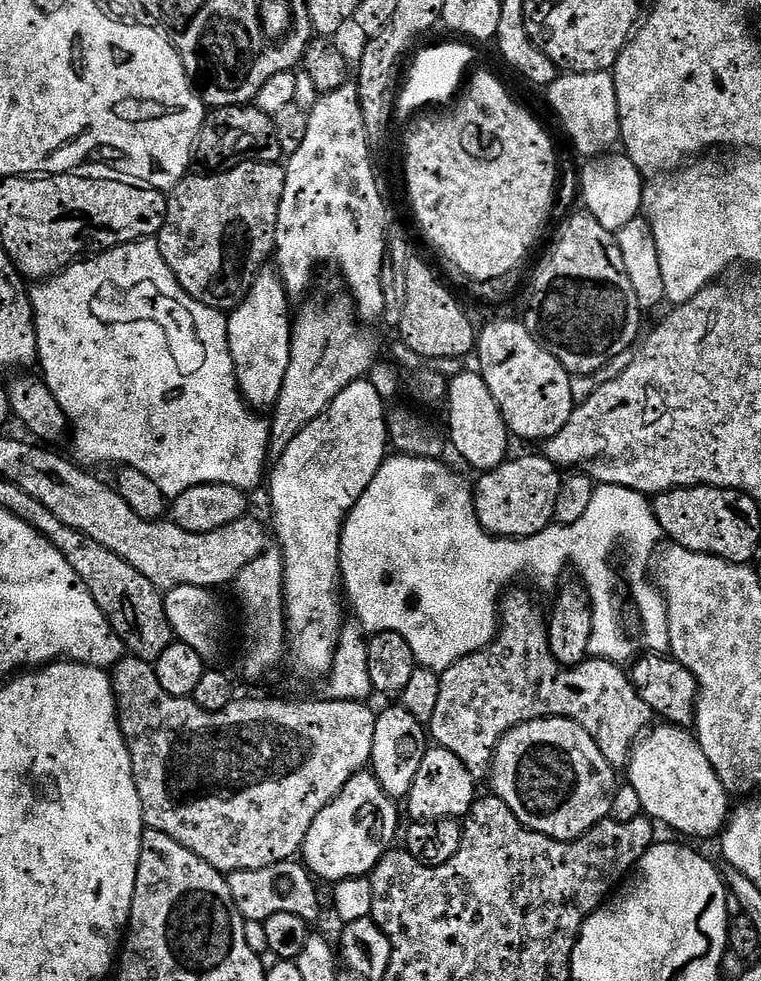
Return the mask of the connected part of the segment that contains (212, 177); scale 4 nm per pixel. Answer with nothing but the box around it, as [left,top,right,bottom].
[158,164,286,314]

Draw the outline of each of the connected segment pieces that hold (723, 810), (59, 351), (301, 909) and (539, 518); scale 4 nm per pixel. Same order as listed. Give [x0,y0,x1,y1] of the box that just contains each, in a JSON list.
[[626,726,730,840],[31,262,270,498],[228,862,320,922],[475,456,562,540]]

